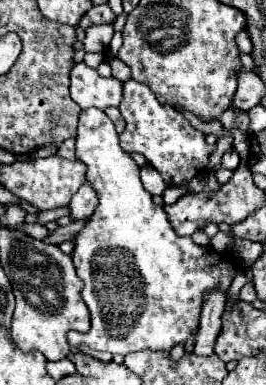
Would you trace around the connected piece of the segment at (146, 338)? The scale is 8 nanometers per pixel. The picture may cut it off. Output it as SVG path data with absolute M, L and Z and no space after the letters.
M81 110L77 128L77 158L87 164L87 180L99 192L99 206L85 230L77 234L75 250L71 254L77 276L81 276L85 284L81 294L91 312L91 330L85 334L69 332L69 344L75 350L79 346L87 346L123 356L137 350L171 352L173 346L185 344L189 338L197 336L203 296L215 290L227 292L237 276L239 260L233 256L233 252L217 252L209 246L195 244L191 238L175 234L163 206L157 206L151 200L151 194L143 188L139 166L127 152L121 150L117 130L103 110Z

